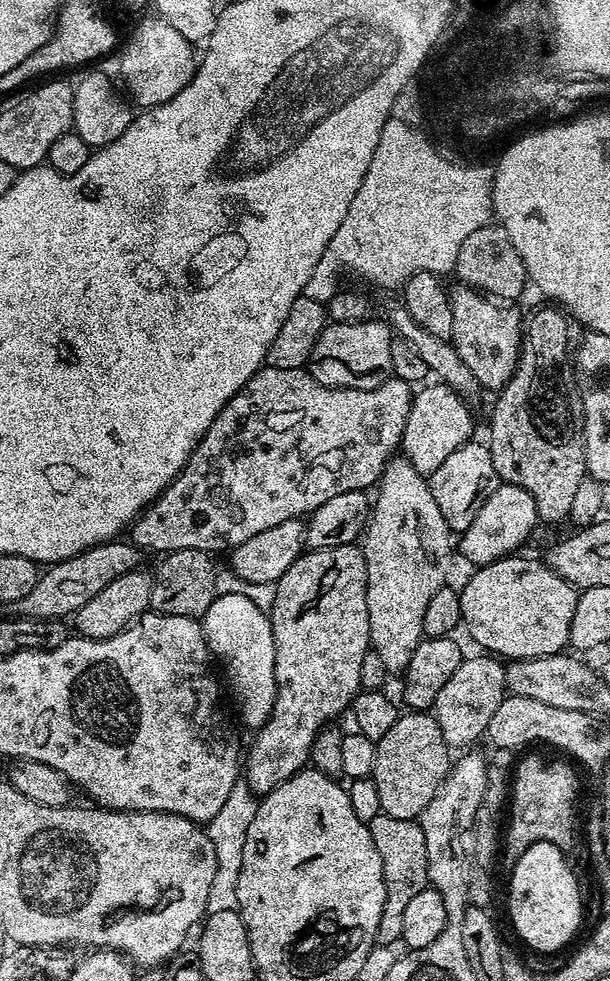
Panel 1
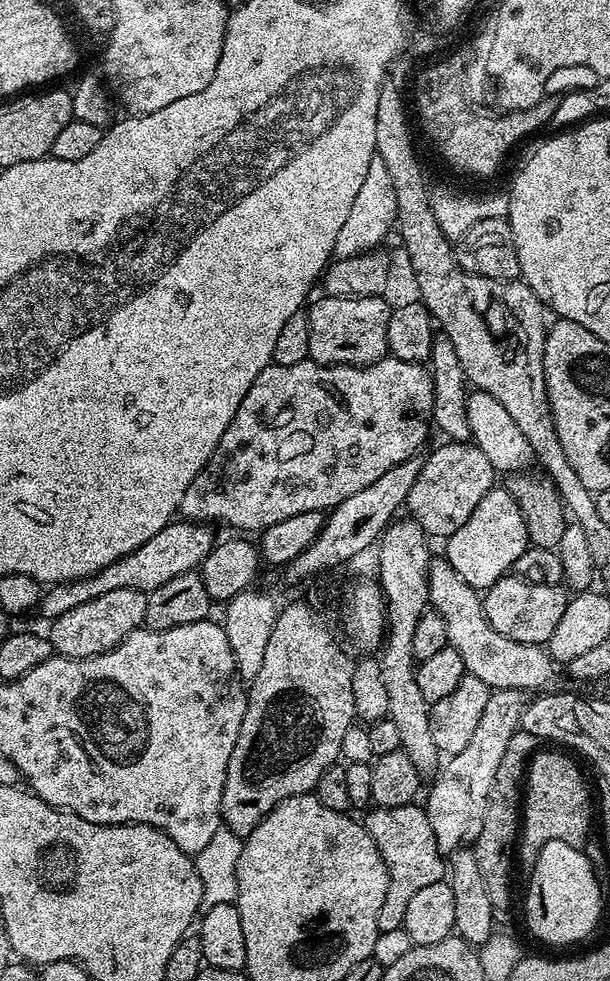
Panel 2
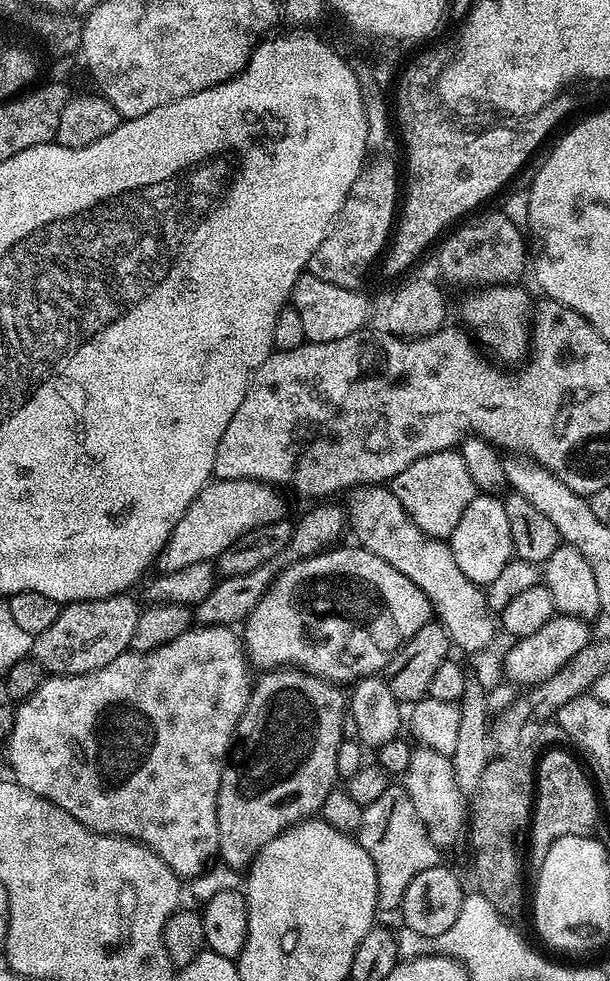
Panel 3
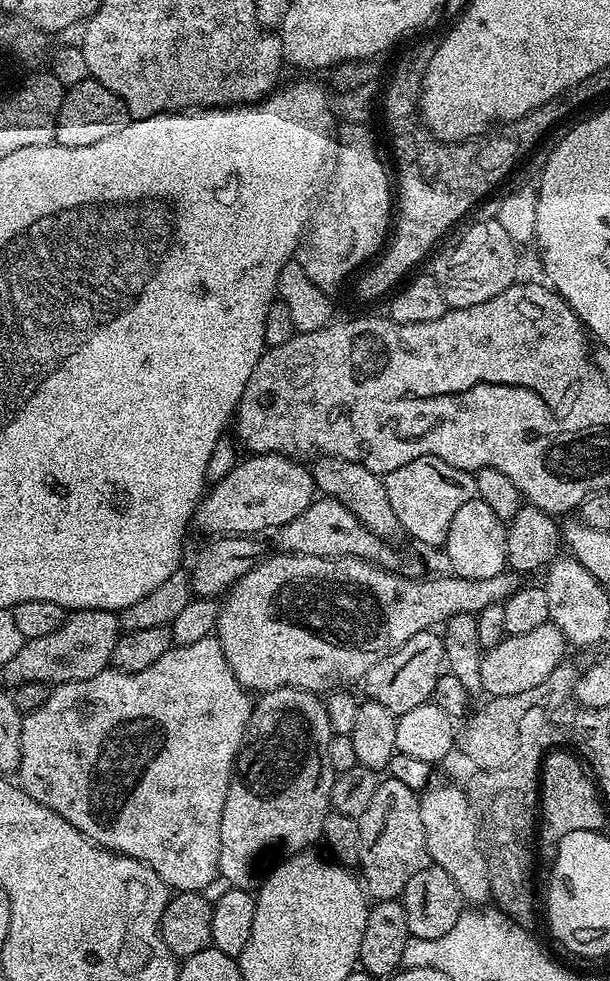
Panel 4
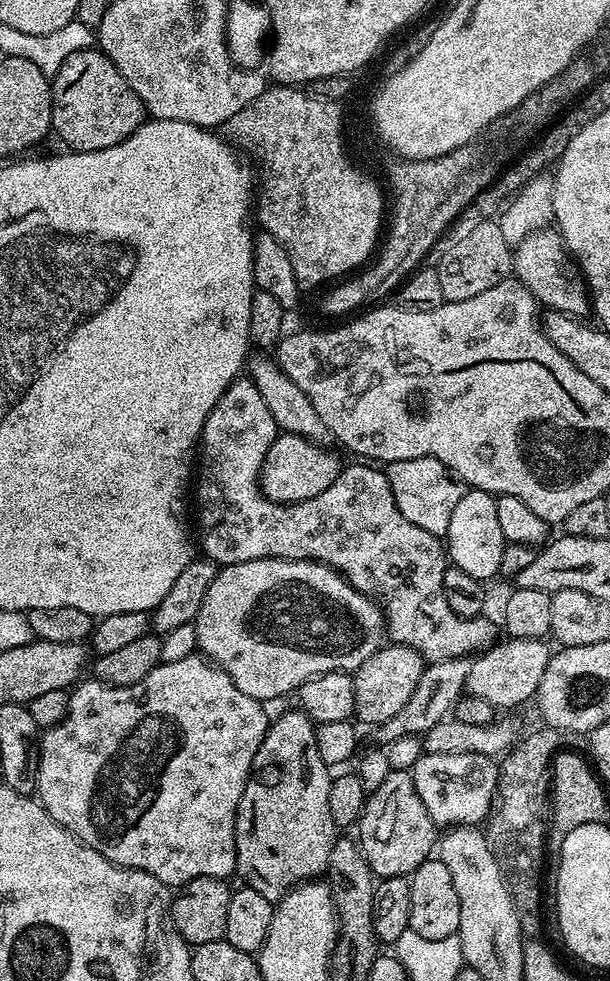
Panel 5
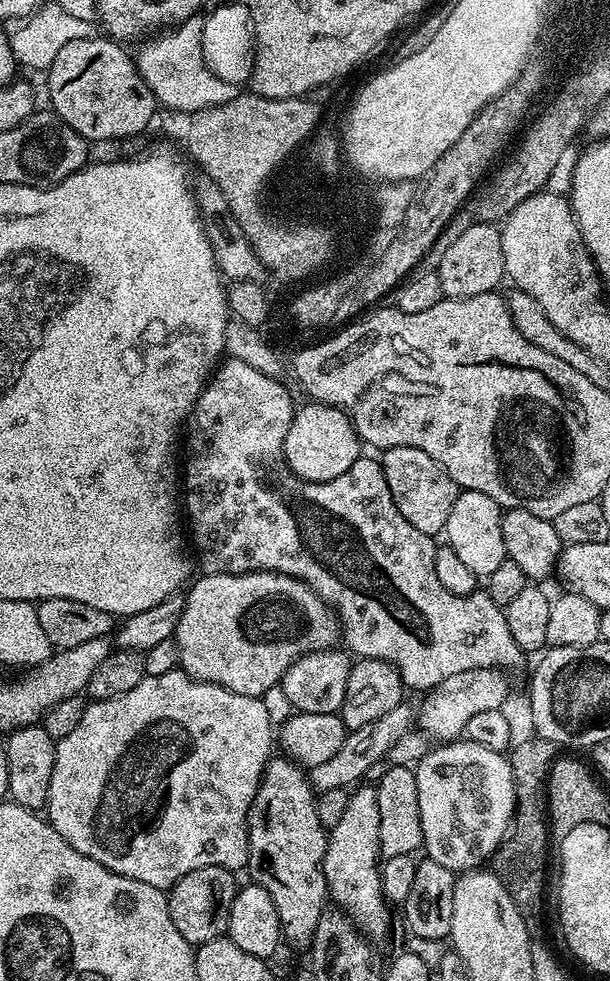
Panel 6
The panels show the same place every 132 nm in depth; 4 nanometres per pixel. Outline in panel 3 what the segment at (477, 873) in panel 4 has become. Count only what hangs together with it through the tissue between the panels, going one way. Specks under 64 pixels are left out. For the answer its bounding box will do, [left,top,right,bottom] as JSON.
[402,747,466,850]

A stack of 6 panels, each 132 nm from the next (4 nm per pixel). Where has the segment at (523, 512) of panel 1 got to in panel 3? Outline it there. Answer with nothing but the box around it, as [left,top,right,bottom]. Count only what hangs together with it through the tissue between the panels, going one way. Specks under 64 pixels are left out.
[450,494,514,586]

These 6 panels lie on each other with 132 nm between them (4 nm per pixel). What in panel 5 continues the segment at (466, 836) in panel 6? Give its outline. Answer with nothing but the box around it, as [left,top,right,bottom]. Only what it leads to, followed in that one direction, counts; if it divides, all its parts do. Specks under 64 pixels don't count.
[410,754,500,826]

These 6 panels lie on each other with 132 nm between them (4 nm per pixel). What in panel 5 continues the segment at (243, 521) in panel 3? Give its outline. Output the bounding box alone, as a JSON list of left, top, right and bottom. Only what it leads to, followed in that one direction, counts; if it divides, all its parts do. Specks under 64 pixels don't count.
[260,431,342,504]

